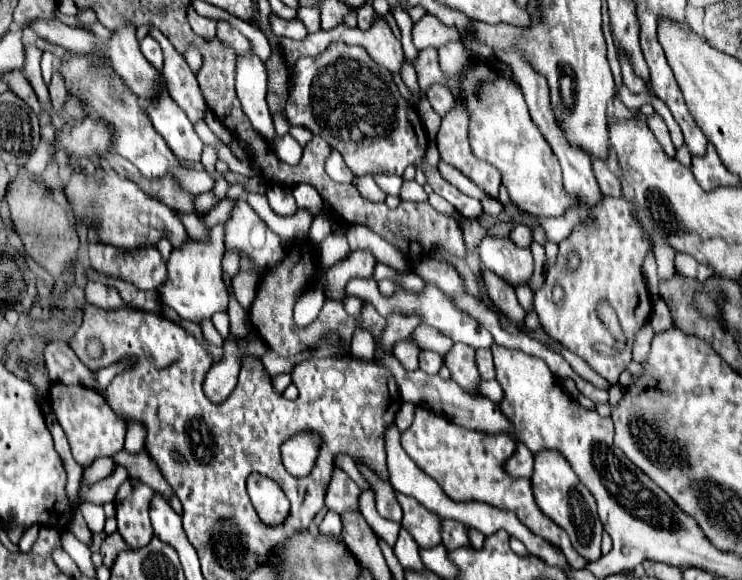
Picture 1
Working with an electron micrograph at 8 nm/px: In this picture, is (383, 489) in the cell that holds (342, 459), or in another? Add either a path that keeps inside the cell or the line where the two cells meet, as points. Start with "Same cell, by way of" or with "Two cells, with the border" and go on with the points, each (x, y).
Two cells, with the border (356, 463), (363, 477), (371, 484), (372, 489)

